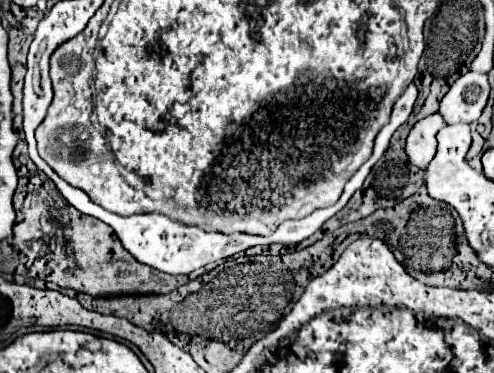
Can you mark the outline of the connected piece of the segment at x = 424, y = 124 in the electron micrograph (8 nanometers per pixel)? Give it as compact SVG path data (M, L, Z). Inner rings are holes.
M431 114L413 124L413 128L407 136L407 144L405 144L405 152L407 152L407 158L411 164L415 164L421 170L427 168L427 164L433 160L433 156L437 152L435 134L443 126L445 126L445 122L439 114Z

